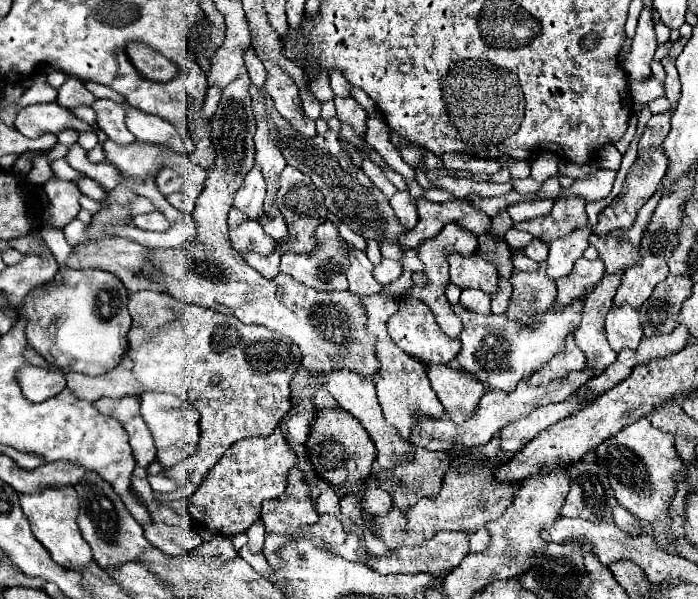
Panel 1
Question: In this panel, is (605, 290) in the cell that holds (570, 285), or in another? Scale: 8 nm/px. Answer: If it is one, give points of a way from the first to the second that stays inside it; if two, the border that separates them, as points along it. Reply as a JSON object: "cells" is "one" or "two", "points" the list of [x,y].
{"cells":"two","points":[[584,297],[586,297],[586,295],[590,291],[592,291],[593,288],[595,288],[595,286],[603,279],[603,276],[606,273]]}

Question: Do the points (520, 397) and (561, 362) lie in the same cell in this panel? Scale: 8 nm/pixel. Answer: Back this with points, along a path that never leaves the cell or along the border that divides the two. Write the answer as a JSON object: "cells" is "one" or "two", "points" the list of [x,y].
{"cells":"two","points":[[529,379],[533,386],[547,385],[553,380],[563,379],[566,375],[570,375],[571,372],[584,370],[588,367]]}

